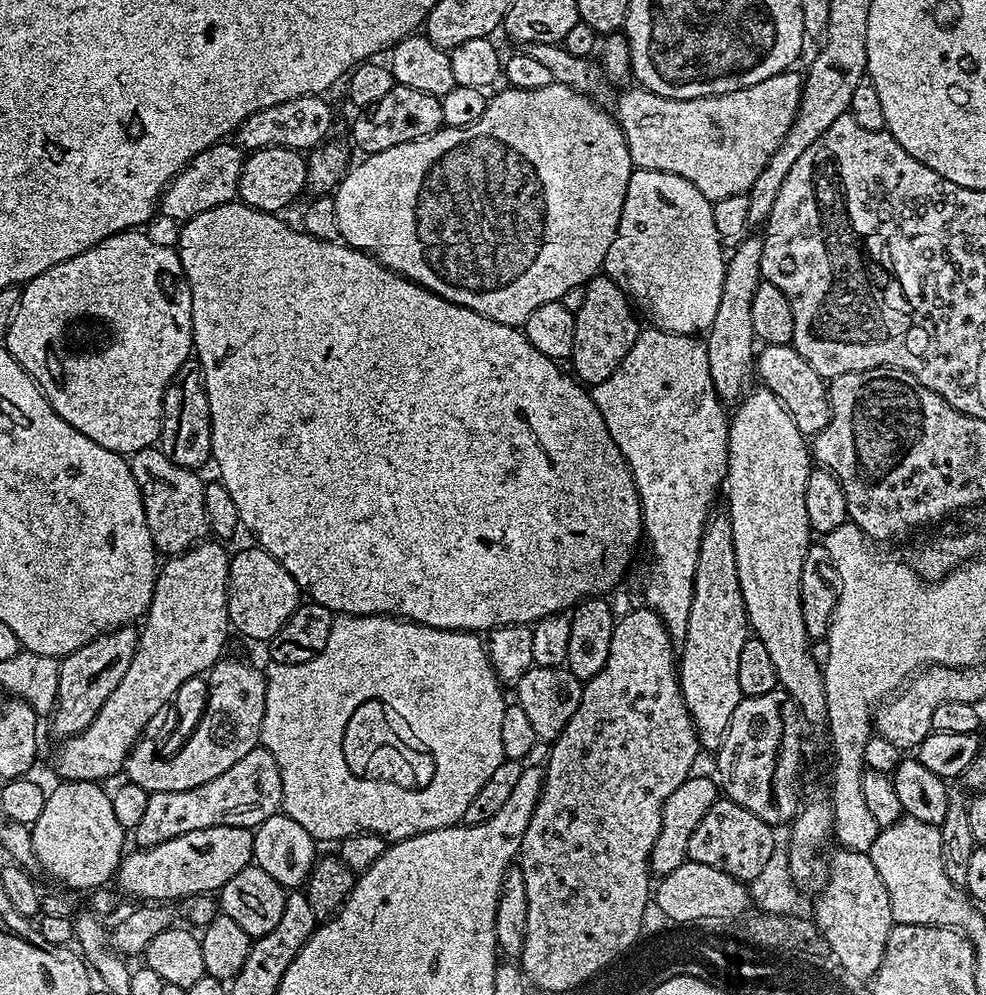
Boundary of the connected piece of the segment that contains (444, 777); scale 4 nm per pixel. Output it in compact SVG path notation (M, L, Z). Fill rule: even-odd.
M340 614L332 621L330 642L326 642L326 650L322 650L322 654L310 658L310 662L302 662L301 664L269 663L267 667L266 679L268 681L268 689L264 695L264 713L262 714L259 747L270 750L274 754L275 761L278 762L281 770L282 812L304 828L309 827L308 816L324 816L324 836L328 840L333 840L333 842L342 841L346 837L353 836L359 832L373 832L384 837L385 841L395 842L405 840L411 836L417 836L423 832L429 832L430 830L450 828L454 824L459 824L463 821L466 814L466 806L470 806L471 800L474 799L474 794L478 794L478 790L482 790L482 785L490 779L490 774L494 774L494 770L498 770L498 766L506 758L502 750L501 736L502 714L506 707L506 699L504 700L505 689L502 687L496 672L492 668L485 641L475 632L438 630L425 624L415 624L413 620L405 620L394 616L346 616ZM367 700L379 700L381 702L392 700L392 704L390 703L391 711L395 715L397 712L410 727L436 728L437 732L441 734L442 749L433 749L431 751L434 767L432 769L432 779L427 784L418 788L403 788L397 784L363 780L361 776L353 774L352 764L346 755L344 731L346 730L346 722L350 722L354 710L358 710L358 706L362 706L362 702Z

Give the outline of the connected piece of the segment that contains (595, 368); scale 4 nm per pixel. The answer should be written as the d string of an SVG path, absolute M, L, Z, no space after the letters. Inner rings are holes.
M593 276L584 285L584 289L586 298L582 301L582 310L575 312L576 329L570 365L572 364L571 371L575 379L585 385L595 386L610 378L610 374L614 374L614 370L629 353L642 328L640 324L636 325L637 313L634 311L633 301L607 276Z

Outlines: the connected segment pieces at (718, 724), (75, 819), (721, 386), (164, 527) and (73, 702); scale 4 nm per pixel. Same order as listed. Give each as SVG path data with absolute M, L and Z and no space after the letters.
M716 514L708 521L702 538L702 550L698 552L690 622L678 652L680 693L705 753L720 751L730 718L734 718L734 710L738 710L738 702L742 699L738 690L738 657L749 638L748 615L744 609L742 590L738 586L732 523L727 515Z
M70 780L57 785L56 789L48 792L46 807L42 809L38 822L31 825L34 854L40 868L48 871L54 879L61 880L68 890L103 888L115 877L125 855L126 829L118 826L114 806L110 806L110 795L100 789L103 787L99 783Z
M749 235L734 249L726 260L724 281L722 282L722 299L718 301L718 311L714 313L714 322L706 333L708 364L710 376L714 378L714 390L721 401L736 402L745 395L744 383L748 380L748 372L754 368L754 347L757 343L754 334L754 322L750 322L750 302L754 302L754 290L762 282L760 267L762 266L763 239L759 235Z
M156 446L144 448L141 452L131 453L130 463L134 474L134 482L138 482L140 493L144 499L146 526L150 526L150 538L157 553L168 558L178 556L209 535L206 504L204 502L205 481L200 480L201 473L199 471L183 468L174 462L170 462L170 458L166 458L166 454L162 454L159 447Z
M135 627L116 628L113 632L104 632L60 660L56 708L50 715L57 737L76 736L86 730L90 722L94 722L98 710L106 706L106 698L118 690L118 682L122 682L126 670L130 670L130 662L134 662L134 650L139 640L140 633Z

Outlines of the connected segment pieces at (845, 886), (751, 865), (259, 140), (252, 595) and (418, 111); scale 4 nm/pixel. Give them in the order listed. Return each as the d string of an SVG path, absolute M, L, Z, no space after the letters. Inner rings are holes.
M841 847L837 852L833 854L832 861L829 859L826 864L826 879L823 887L820 888L820 911L817 912L820 916L820 924L823 924L825 945L831 954L838 955L841 959L842 966L847 965L851 968L852 972L859 973L863 978L874 975L875 971L879 969L880 963L882 962L882 954L886 950L886 938L890 934L890 930L893 926L892 919L892 907L890 906L890 894L886 894L886 886L882 886L882 878L878 875L878 870L874 870L874 862L868 857L867 852L851 852Z
M720 798L714 806L710 806L706 818L698 822L698 830L694 830L694 835L690 837L688 860L702 866L714 866L718 870L727 868L735 875L756 875L778 845L778 839L772 832L775 832L773 825L758 818L758 814L750 814L750 810L738 806L732 800Z
M323 95L290 98L290 102L282 102L278 106L270 106L261 112L255 112L250 118L240 123L234 133L235 143L241 149L257 148L294 148L311 150L323 145L332 128L332 108L324 101Z
M251 546L244 548L241 552L233 551L228 562L228 623L233 629L236 628L244 636L252 640L267 640L278 630L282 630L282 622L294 614L294 610L302 603L302 593L299 586L286 574L286 566L282 566L264 548Z
M401 84L392 88L386 98L357 111L355 115L352 120L352 140L364 154L390 150L390 146L402 146L402 142L421 140L445 127L440 97L422 94L422 90L410 90L410 86Z

